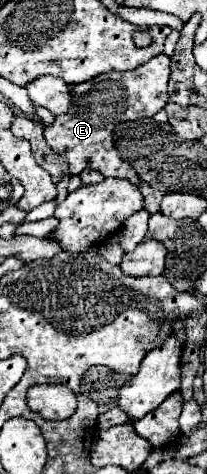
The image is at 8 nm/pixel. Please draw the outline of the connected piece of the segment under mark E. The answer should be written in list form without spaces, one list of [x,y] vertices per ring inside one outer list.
[[[159,54],[153,60],[137,66],[135,70],[129,70],[129,72],[105,72],[105,74],[93,78],[93,80],[75,84],[73,86],[73,108],[65,116],[63,114],[55,116],[53,124],[43,126],[43,136],[45,136],[47,144],[55,152],[59,152],[59,154],[63,154],[67,158],[69,174],[79,174],[85,168],[91,168],[91,170],[99,170],[101,174],[127,178],[131,184],[137,186],[139,184],[139,176],[137,176],[135,168],[127,160],[123,160],[119,156],[117,149],[114,146],[109,146],[109,142],[113,140],[113,128],[117,124],[133,122],[137,118],[153,118],[167,104],[167,100],[169,100],[167,98],[167,80],[169,80],[169,58],[165,54]]]

